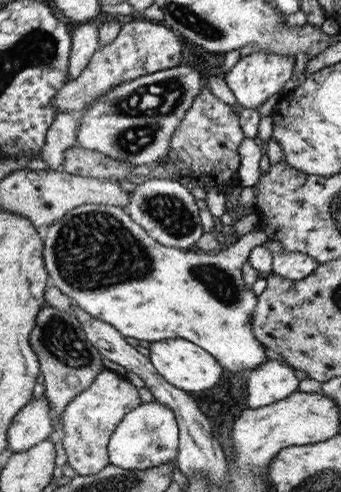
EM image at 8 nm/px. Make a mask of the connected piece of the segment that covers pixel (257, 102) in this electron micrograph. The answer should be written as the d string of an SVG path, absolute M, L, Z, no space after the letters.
M254 51L245 57L240 57L236 66L225 74L224 81L240 105L257 110L272 94L280 94L282 86L286 85L288 80L293 79L293 71L296 67L294 62L295 58L288 55Z

